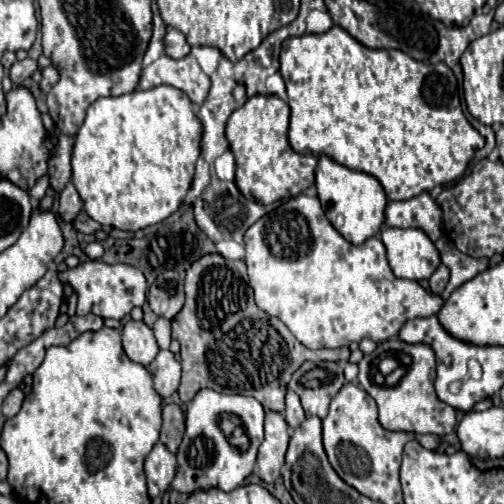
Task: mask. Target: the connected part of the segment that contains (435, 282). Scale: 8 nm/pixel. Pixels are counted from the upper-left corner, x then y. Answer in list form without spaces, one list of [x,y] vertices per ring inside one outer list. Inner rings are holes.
[[[442,263],[442,265],[434,271],[434,275],[430,277],[430,291],[436,293],[436,295],[440,295],[440,293],[444,291],[448,279],[450,279],[450,271],[448,271],[448,267]]]

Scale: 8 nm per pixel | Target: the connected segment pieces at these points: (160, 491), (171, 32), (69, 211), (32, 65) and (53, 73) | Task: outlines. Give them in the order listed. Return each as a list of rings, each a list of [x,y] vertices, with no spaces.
[[[156,443],[144,461],[144,471],[148,481],[148,497],[162,497],[174,479],[176,457],[162,443]]]
[[[168,29],[166,37],[164,37],[164,47],[166,47],[166,55],[172,59],[182,59],[190,53],[190,45],[188,45],[186,37],[176,29]]]
[[[68,181],[66,187],[64,187],[64,191],[60,191],[58,201],[60,201],[60,209],[58,209],[58,211],[60,211],[62,219],[66,219],[68,223],[70,223],[70,221],[76,217],[76,213],[82,209],[82,201],[80,201],[78,191],[76,191],[76,187],[74,187],[72,181]]]
[[[24,59],[24,61],[16,61],[10,69],[10,79],[14,85],[20,85],[24,83],[28,77],[32,77],[36,71],[38,71],[38,61],[36,59]]]
[[[48,65],[48,67],[42,71],[42,81],[40,81],[42,91],[48,93],[48,87],[54,87],[54,85],[56,85],[56,79],[60,79],[60,73],[56,71],[56,67]]]

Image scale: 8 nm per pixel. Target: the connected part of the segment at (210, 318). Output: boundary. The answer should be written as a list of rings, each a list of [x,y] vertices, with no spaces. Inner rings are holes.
[[[204,255],[192,263],[186,271],[186,303],[180,313],[172,319],[172,339],[180,343],[180,359],[182,359],[182,381],[178,387],[180,401],[188,403],[200,389],[208,387],[218,393],[228,395],[250,395],[258,399],[270,411],[284,411],[284,395],[286,385],[292,373],[304,361],[348,361],[350,349],[318,349],[312,351],[298,343],[298,339],[288,331],[288,327],[276,319],[260,311],[254,303],[254,293],[248,283],[244,261],[230,261],[222,255]]]

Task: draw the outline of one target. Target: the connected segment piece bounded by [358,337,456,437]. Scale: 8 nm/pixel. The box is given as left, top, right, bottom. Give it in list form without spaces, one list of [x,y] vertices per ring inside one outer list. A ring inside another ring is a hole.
[[[392,337],[386,343],[382,343],[376,353],[364,355],[364,359],[358,365],[360,365],[360,373],[358,373],[360,387],[376,401],[378,413],[380,413],[378,421],[384,429],[406,431],[406,433],[434,433],[440,437],[444,437],[456,429],[456,409],[452,409],[450,405],[442,403],[436,397],[436,391],[434,391],[436,357],[428,345],[424,345],[424,343],[408,345],[408,343],[400,341],[398,337]],[[388,349],[392,349],[392,357],[396,357],[400,367],[404,371],[408,371],[396,387],[386,387],[386,385],[374,383],[374,365],[376,365],[376,361],[380,361],[378,355]]]

